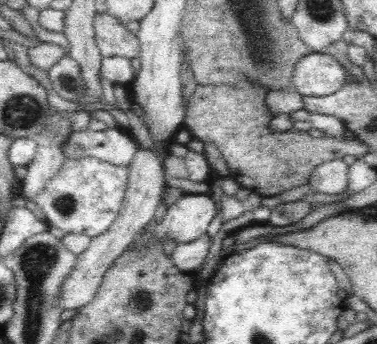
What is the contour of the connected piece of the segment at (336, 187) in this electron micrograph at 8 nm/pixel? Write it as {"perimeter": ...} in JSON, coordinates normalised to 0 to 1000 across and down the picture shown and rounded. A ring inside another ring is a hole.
{"perimeter":[[[889,459],[846,477],[814,517],[814,532],[828,541],[828,552],[897,570],[897,561],[923,552],[923,506],[923,474]]]}

